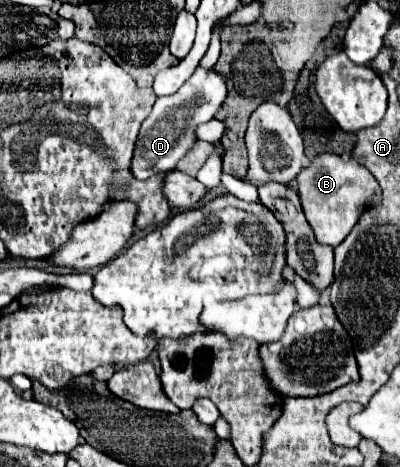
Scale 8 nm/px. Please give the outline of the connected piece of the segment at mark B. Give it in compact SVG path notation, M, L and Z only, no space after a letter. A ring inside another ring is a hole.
M336 153L316 155L310 161L310 165L298 173L296 187L306 219L314 229L316 241L330 247L336 247L346 239L346 235L358 223L360 215L372 205L374 197L376 205L382 201L382 189L376 177L354 155L336 155Z

